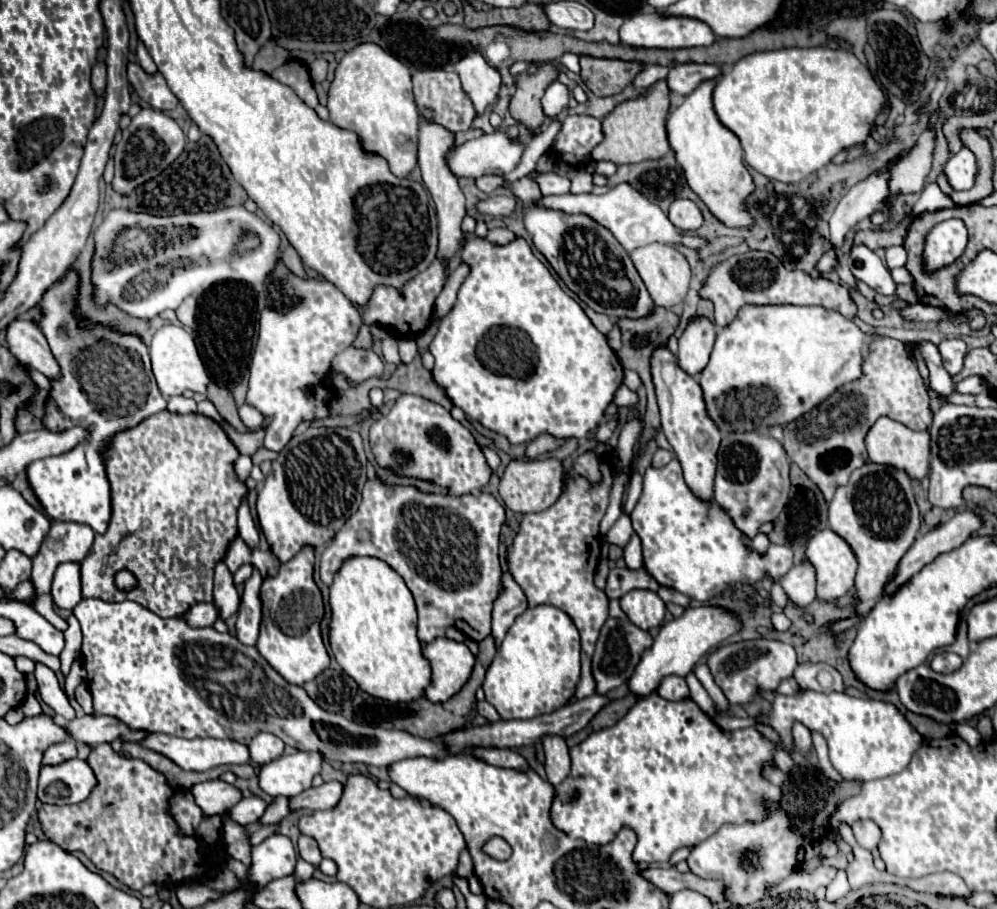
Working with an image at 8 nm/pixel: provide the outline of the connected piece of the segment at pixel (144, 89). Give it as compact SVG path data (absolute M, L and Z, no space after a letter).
M128 63L128 81L140 99L154 109L170 111L178 105L176 95L170 91L166 79L158 71L146 73L138 63Z

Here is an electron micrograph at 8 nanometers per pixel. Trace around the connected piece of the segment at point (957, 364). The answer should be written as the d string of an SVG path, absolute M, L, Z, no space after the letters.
M942 339L938 343L944 369L950 375L956 375L962 369L962 359L966 355L966 343L962 339Z

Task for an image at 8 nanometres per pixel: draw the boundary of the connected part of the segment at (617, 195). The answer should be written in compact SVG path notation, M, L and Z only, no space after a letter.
M618 183L616 187L612 187L608 193L604 195L594 195L594 193L582 193L582 195L574 195L574 193L564 193L564 195L542 195L538 201L534 201L536 205L542 205L546 209L556 209L568 215L578 215L584 213L588 217L592 217L596 223L600 223L602 227L606 227L616 239L618 243L630 253L636 247L648 245L648 243L662 243L662 245L684 245L688 249L694 251L702 251L704 247L710 245L708 239L700 237L700 235L690 235L690 233L682 233L680 229L676 229L666 213L652 203L648 197L644 197L634 185L630 183Z

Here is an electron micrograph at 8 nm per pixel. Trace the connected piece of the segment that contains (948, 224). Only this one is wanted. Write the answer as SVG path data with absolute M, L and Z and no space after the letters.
M946 219L936 223L924 241L924 271L934 273L946 265L952 265L964 253L968 245L968 231L964 221L960 219Z

